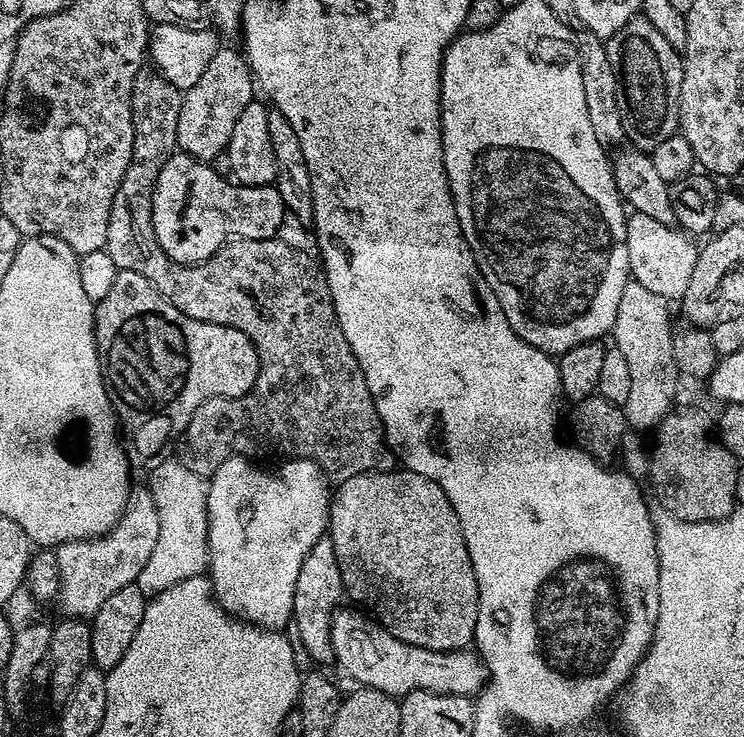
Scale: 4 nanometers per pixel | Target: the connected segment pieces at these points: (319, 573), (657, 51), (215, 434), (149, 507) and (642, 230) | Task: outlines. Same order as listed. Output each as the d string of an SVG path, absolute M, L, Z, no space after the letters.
M327 538L314 542L310 554L306 556L306 562L302 564L302 570L298 570L292 620L298 624L303 651L308 652L310 659L320 663L317 665L328 666L324 664L333 663L332 617L341 607L340 599L345 599L345 596L342 574L338 570L338 558L334 555L334 542Z
M637 14L631 16L612 36L607 37L606 51L610 62L622 77L622 96L626 101L624 135L633 149L651 153L666 138L677 135L680 126L680 87L684 77L681 53L650 22Z
M145 66L141 68L140 73L134 78L134 86L132 87L134 150L130 158L130 166L126 166L126 174L122 174L122 182L114 194L114 202L110 210L110 226L106 230L106 251L111 260L115 262L117 269L134 270L134 274L142 274L142 278L146 278L146 282L153 284L158 290L158 294L165 296L175 308L182 310L182 314L186 314L190 318L198 318L206 322L230 326L234 330L242 330L248 335L250 342L254 342L256 353L258 354L258 362L260 363L258 378L246 395L239 396L238 398L226 398L225 396L210 398L206 402L202 402L202 406L198 406L198 410L194 410L194 414L188 423L188 428L182 437L182 443L184 443L182 459L184 464L190 466L190 470L194 470L194 474L210 478L218 470L218 466L222 466L222 462L226 462L232 456L260 458L256 456L264 456L267 452L277 452L278 455L284 456L280 458L313 460L315 464L319 464L320 470L324 473L325 477L336 486L341 484L346 478L354 478L363 472L393 471L394 453L392 447L388 445L388 440L384 437L384 427L380 421L378 410L374 406L374 398L370 394L370 386L366 386L366 378L362 374L362 366L358 366L358 358L354 358L354 350L350 350L350 342L346 342L346 334L342 334L342 326L336 323L336 311L332 305L330 286L328 285L328 279L319 259L313 258L311 260L307 256L309 254L307 251L295 248L294 246L286 246L286 242L275 238L271 240L229 240L210 259L202 260L198 264L178 264L175 260L170 259L162 250L162 246L156 237L154 222L152 221L152 199L156 193L158 174L162 174L162 166L166 166L168 159L171 156L177 155L178 152L176 139L178 138L178 114L180 113L181 99L181 89L173 86L155 67Z
M133 487L128 497L128 507L124 509L120 521L107 534L95 536L93 540L71 540L65 544L55 545L54 551L60 579L54 595L56 594L56 600L60 603L61 610L64 611L61 613L68 618L95 616L102 602L110 598L110 594L122 590L122 586L136 583L138 574L142 574L142 566L146 566L146 561L149 560L150 553L154 550L154 542L158 542L158 510L154 506L154 498L147 487Z
M641 212L629 215L627 221L626 246L631 279L663 300L679 301L686 294L686 286L690 286L690 274L694 274L698 248L692 245L693 237L679 227L671 228Z

